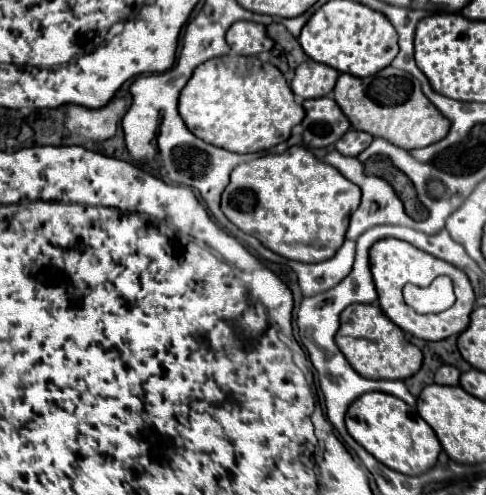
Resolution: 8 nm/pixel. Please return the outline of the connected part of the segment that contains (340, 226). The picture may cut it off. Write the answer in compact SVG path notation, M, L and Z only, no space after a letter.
M292 146L282 154L268 154L250 162L238 164L226 190L222 192L222 212L242 232L258 238L268 250L288 260L300 262L322 262L332 258L344 242L348 220L360 204L360 190L356 184L346 180L336 168L318 160L304 146Z

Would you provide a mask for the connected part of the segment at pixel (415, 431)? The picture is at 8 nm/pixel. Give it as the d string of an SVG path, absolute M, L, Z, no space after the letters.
M368 392L354 400L346 414L346 428L350 436L376 460L408 476L418 476L430 470L442 450L434 430L422 418L418 418L418 412L396 396L384 392Z

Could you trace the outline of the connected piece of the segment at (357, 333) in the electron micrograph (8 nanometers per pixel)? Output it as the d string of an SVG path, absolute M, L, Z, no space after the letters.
M352 304L340 314L336 344L350 366L370 380L406 380L422 366L422 352L404 338L404 332L382 314L376 304Z

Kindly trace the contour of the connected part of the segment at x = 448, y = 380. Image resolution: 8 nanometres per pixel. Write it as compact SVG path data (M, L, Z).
M440 366L434 374L434 382L446 384L446 386L458 386L458 378L460 378L460 372L454 366Z

